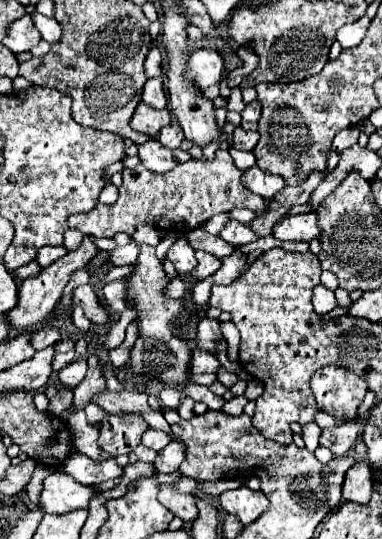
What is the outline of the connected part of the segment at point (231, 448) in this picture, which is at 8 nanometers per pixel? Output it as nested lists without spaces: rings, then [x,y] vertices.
[[[208,410],[206,414],[194,416],[190,420],[180,420],[178,424],[172,426],[172,434],[180,438],[186,444],[186,460],[180,464],[180,472],[188,478],[196,480],[224,480],[224,478],[238,478],[248,474],[258,478],[258,472],[266,472],[266,464],[270,464],[270,476],[322,476],[322,488],[326,488],[326,500],[314,508],[314,516],[326,516],[330,510],[334,510],[342,496],[340,488],[344,482],[346,470],[354,464],[352,456],[344,458],[334,458],[328,464],[322,464],[314,458],[312,452],[304,448],[296,448],[294,444],[282,446],[274,440],[264,438],[252,424],[250,416],[240,414],[240,416],[230,416],[226,412],[212,412]]]

